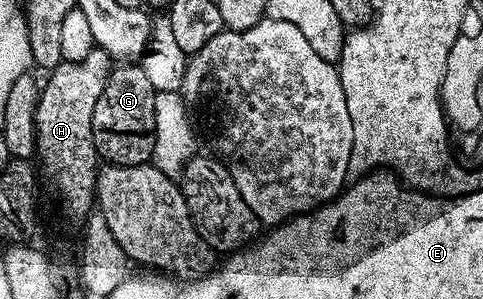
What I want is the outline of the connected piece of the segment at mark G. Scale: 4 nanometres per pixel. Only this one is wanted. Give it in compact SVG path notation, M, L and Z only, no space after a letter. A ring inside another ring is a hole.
M117 65L112 68L103 85L103 93L99 93L99 101L95 101L95 113L93 114L93 140L98 156L106 164L114 167L130 167L140 163L149 163L153 158L155 149L155 83L151 80L150 72L141 65ZM121 127L129 135L133 135L133 155L129 151L117 151L117 143L125 139Z

